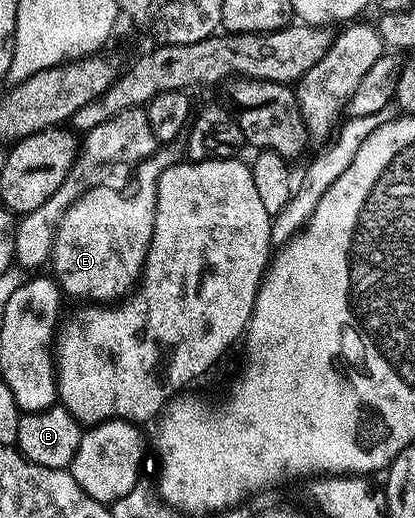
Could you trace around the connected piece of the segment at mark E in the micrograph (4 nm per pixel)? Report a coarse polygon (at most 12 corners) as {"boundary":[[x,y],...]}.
{"boundary":[[166,143],[133,166],[126,197],[99,183],[48,249],[67,298],[114,303],[137,286]]}

